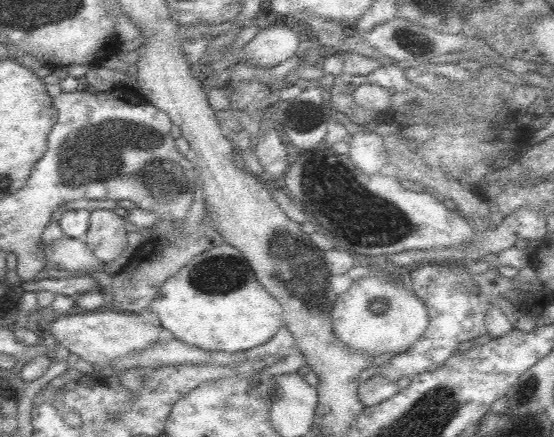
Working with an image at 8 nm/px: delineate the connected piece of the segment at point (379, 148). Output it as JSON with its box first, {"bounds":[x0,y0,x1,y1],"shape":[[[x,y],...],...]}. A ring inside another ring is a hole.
{"bounds":[349,128,386,174],"shape":[[[375,128],[357,132],[349,143],[349,158],[367,174],[386,165],[386,144]]]}

